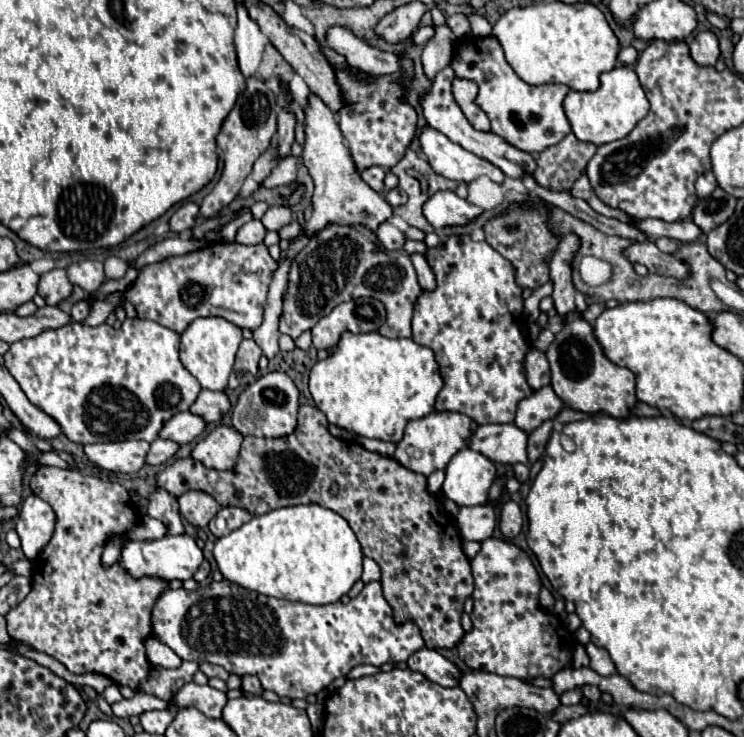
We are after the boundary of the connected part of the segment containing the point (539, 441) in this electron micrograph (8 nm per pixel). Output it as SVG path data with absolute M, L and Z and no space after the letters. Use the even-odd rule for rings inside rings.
M552 420L544 422L534 432L528 434L528 462L530 464L534 464L544 454L544 448L548 444L550 434L552 434Z

